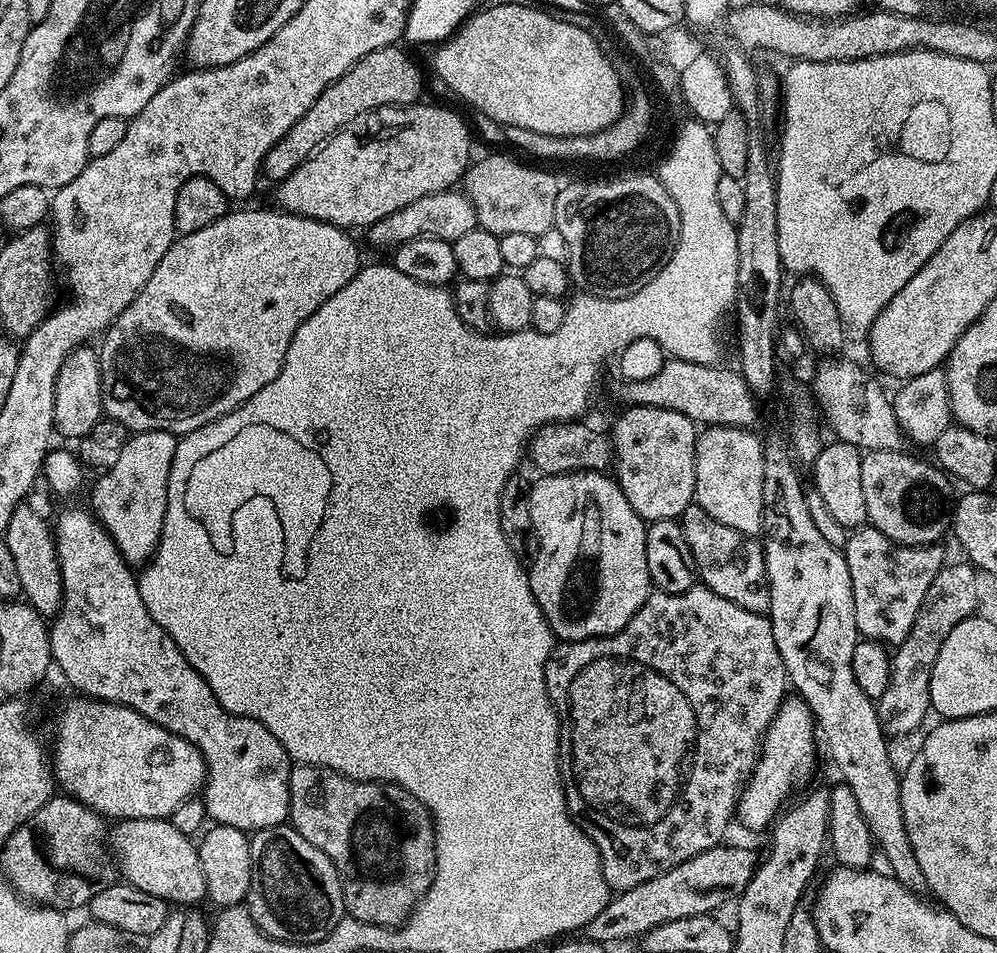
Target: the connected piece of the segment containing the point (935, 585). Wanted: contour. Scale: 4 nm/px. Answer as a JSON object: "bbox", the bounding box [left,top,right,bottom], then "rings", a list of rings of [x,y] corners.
{"bbox":[875,563,977,737],"rings":[[[945,563],[934,582],[930,582],[926,598],[922,598],[922,606],[918,606],[914,626],[910,626],[910,634],[906,634],[903,642],[895,645],[891,653],[890,682],[879,700],[875,701],[880,724],[889,737],[910,735],[927,716],[930,716],[930,674],[934,670],[934,662],[938,662],[938,650],[942,650],[942,642],[946,642],[950,630],[954,630],[958,622],[962,622],[976,611],[977,569],[971,563],[963,563]]]}

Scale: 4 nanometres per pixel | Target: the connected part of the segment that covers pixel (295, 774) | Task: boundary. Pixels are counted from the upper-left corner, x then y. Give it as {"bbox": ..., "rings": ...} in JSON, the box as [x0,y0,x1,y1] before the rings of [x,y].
{"bbox":[288,764,436,928],"rings":[[[296,764],[288,779],[288,785],[290,786],[290,806],[288,807],[290,827],[298,830],[298,834],[302,834],[302,838],[306,838],[306,842],[310,842],[310,846],[318,846],[318,850],[322,850],[330,858],[330,862],[336,868],[336,873],[340,875],[345,913],[353,916],[361,924],[377,924],[383,928],[395,928],[403,924],[408,919],[408,913],[426,894],[426,890],[432,884],[432,876],[436,873],[436,826],[432,815],[428,813],[428,808],[422,806],[422,802],[418,802],[418,798],[414,798],[414,794],[410,794],[396,784],[352,780],[349,776],[343,776],[334,770],[319,768],[313,764]]]}

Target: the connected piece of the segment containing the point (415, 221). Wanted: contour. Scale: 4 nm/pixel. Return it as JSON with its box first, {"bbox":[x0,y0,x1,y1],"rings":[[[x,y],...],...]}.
{"bbox":[366,190,478,250],"rings":[[[449,190],[426,194],[426,198],[418,198],[418,202],[410,202],[410,206],[402,206],[402,210],[394,210],[394,214],[382,218],[367,229],[366,236],[372,239],[374,247],[394,250],[402,242],[419,236],[433,236],[451,242],[462,238],[462,234],[470,234],[470,230],[476,227],[478,227],[476,211],[470,198],[465,196],[463,191]]]}

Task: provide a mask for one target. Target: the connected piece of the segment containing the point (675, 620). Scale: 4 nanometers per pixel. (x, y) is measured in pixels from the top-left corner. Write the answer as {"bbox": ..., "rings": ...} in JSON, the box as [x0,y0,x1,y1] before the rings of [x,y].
{"bbox":[546,586,790,892],"rings":[[[703,586],[691,588],[682,594],[649,591],[646,602],[642,602],[634,618],[630,618],[630,622],[626,622],[626,626],[622,626],[622,630],[614,635],[557,643],[550,658],[546,658],[546,690],[556,712],[562,712],[565,708],[573,678],[583,668],[590,666],[590,662],[603,656],[618,656],[622,660],[633,660],[652,668],[670,678],[670,682],[674,682],[674,686],[678,686],[688,700],[696,700],[696,708],[700,708],[700,756],[696,756],[696,772],[692,772],[692,784],[688,784],[684,800],[672,808],[672,816],[668,816],[664,824],[656,824],[656,828],[648,828],[648,832],[628,832],[628,828],[608,824],[604,816],[588,812],[588,808],[584,808],[584,801],[576,793],[568,798],[568,812],[591,838],[594,846],[598,846],[602,874],[608,879],[609,889],[625,892],[642,882],[650,882],[650,878],[658,878],[666,870],[694,858],[694,854],[702,854],[702,850],[717,847],[727,837],[724,835],[728,832],[728,823],[734,820],[740,789],[749,779],[770,722],[785,700],[790,685],[782,654],[778,654],[778,642],[774,642],[771,619],[767,615],[746,610]]]}

